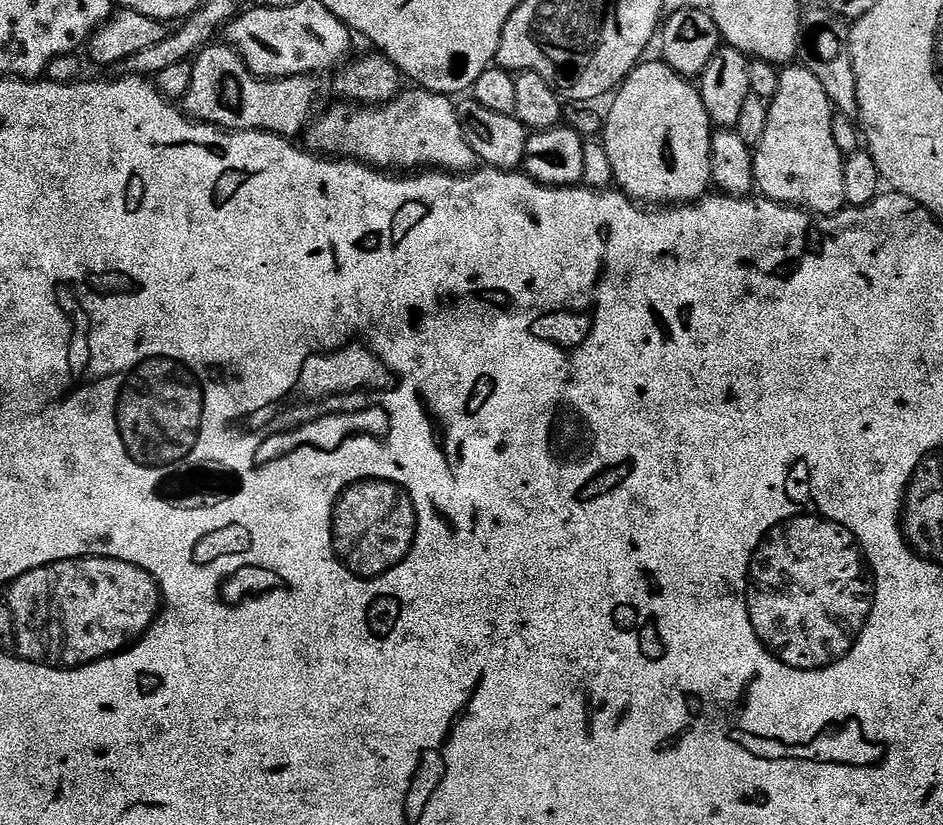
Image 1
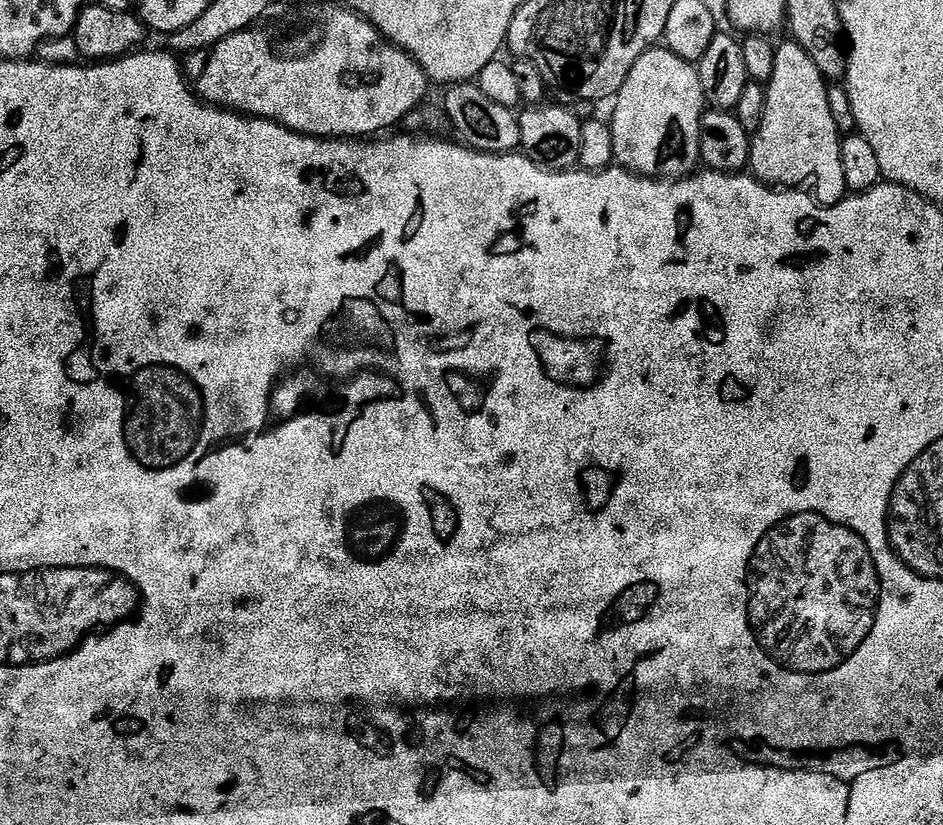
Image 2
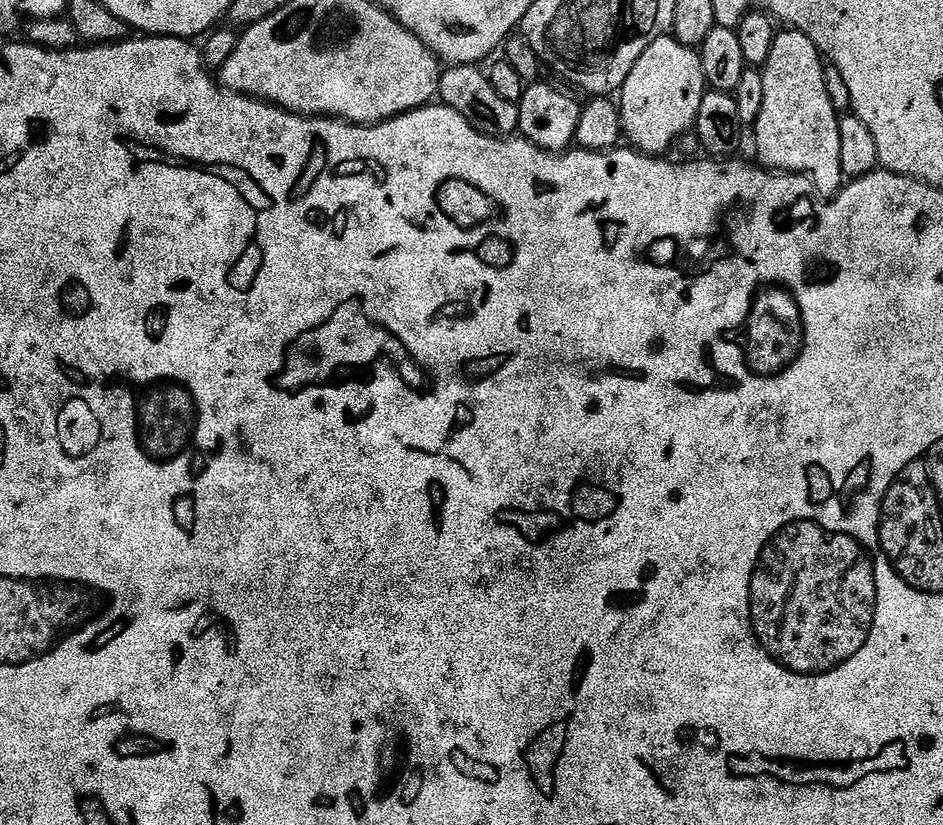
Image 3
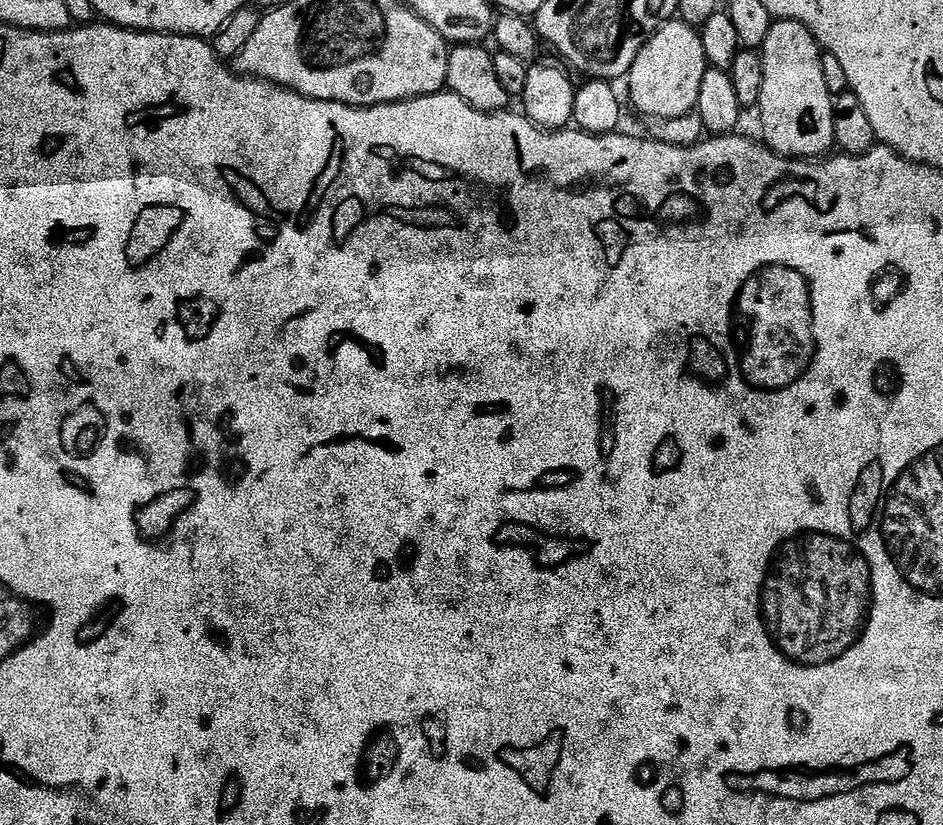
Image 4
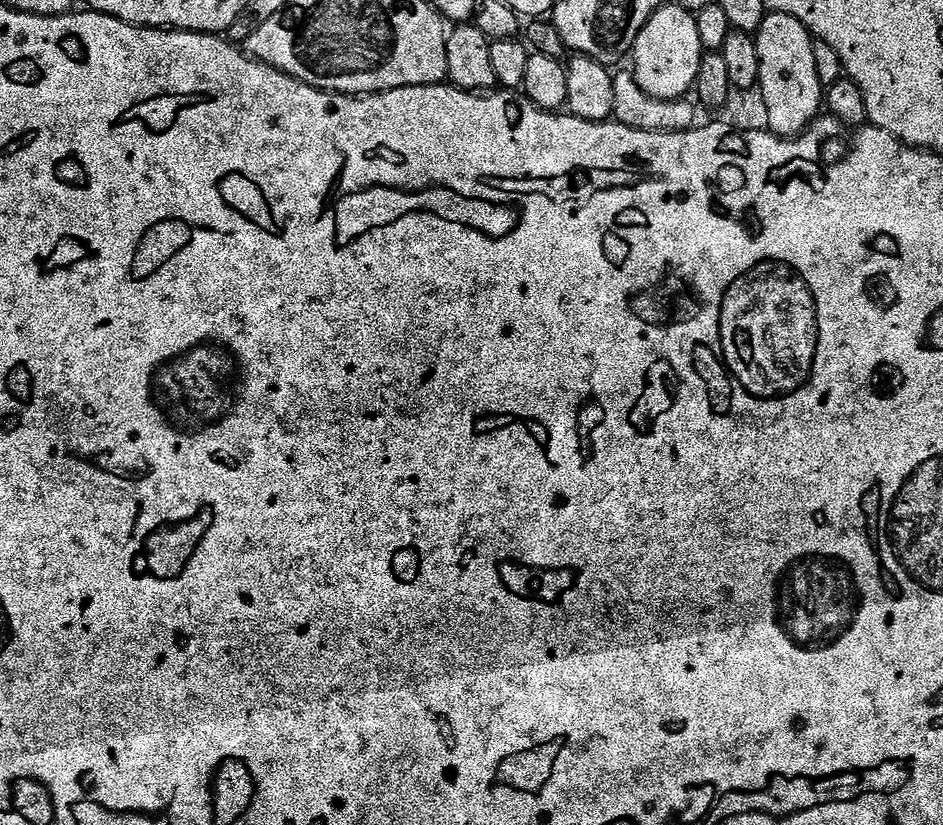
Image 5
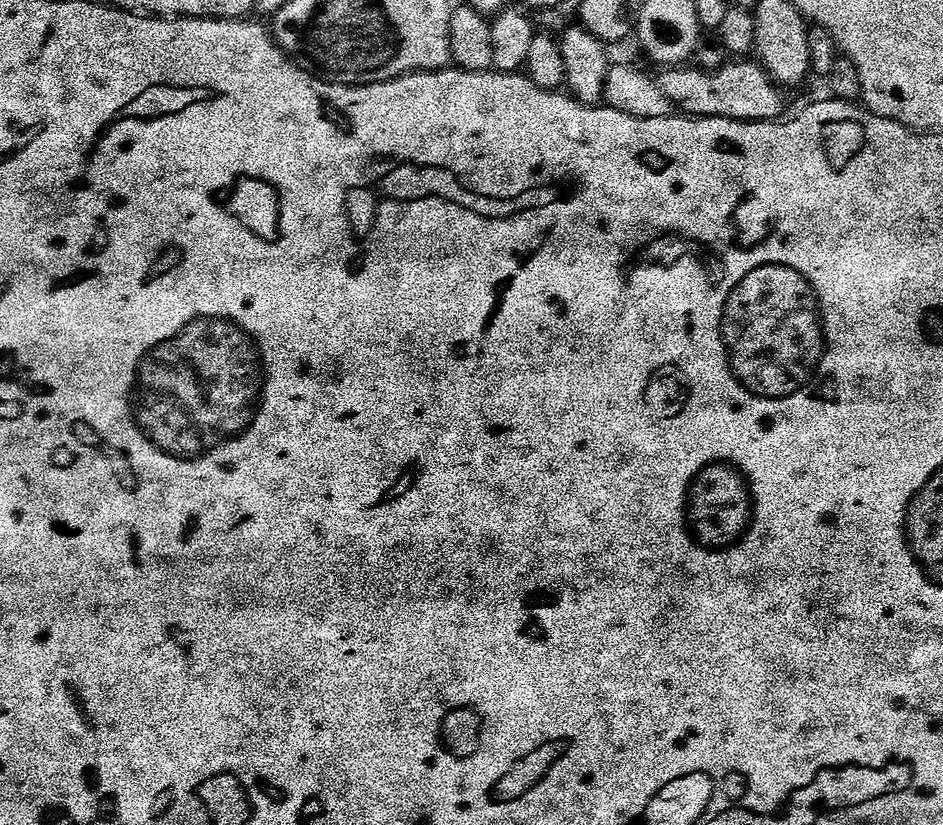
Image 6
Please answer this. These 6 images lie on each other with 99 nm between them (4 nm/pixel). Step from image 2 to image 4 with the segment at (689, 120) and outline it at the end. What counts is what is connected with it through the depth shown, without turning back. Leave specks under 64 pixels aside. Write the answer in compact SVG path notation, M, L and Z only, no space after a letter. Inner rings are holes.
M673 18L644 43L638 58L634 58L634 66L626 77L628 96L644 118L678 118L695 109L698 90L702 90L702 74L709 67L699 31Z

